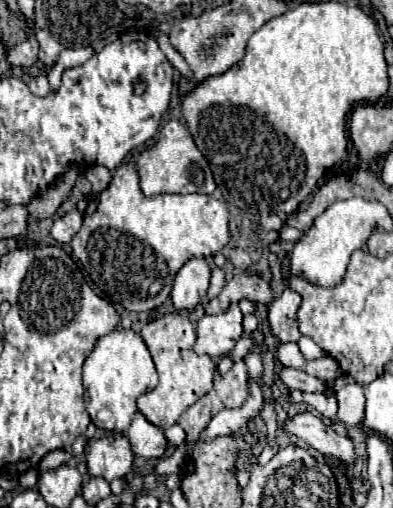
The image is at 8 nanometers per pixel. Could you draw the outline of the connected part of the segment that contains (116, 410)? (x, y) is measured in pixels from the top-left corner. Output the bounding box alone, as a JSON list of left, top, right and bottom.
[83,330,157,432]

